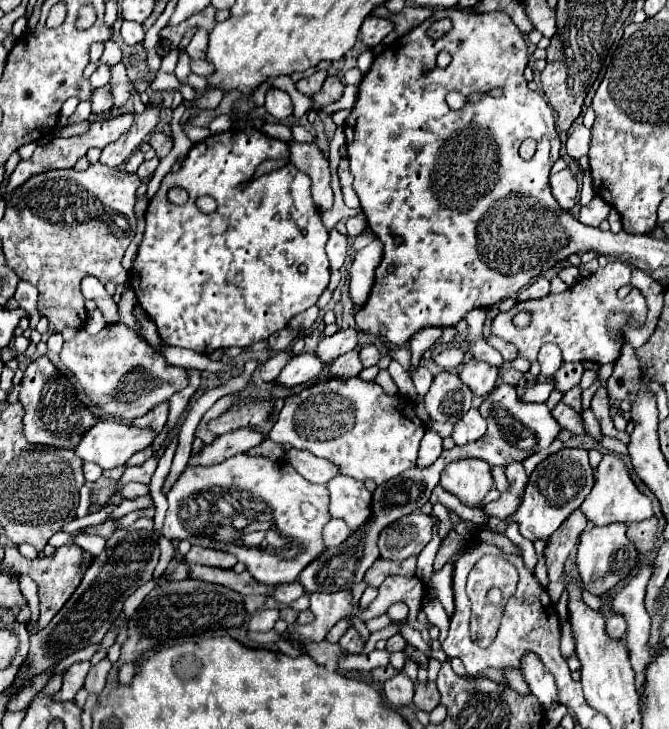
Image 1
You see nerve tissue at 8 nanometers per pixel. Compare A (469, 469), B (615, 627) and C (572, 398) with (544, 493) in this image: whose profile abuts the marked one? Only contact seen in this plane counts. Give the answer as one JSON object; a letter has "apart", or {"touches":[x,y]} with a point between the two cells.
{"A":"apart","B":"apart","C":"apart"}

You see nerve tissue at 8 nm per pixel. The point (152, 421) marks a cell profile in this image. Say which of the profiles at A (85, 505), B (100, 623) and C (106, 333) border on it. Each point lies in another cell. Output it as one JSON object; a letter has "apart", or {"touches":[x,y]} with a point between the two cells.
{"A":"apart","B":"apart","C":{"touches":[148,411]}}

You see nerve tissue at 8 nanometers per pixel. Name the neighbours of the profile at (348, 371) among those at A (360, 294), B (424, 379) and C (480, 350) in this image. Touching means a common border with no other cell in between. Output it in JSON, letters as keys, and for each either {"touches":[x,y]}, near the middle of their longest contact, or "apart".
{"A":"apart","B":"apart","C":"apart"}

